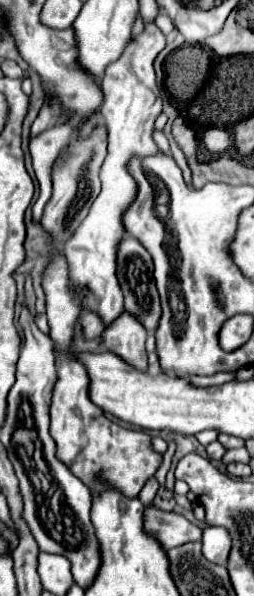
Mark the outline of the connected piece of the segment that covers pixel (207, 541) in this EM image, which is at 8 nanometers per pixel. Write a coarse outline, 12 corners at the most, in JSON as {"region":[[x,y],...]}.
{"region":[[205,527],[201,543],[207,561],[225,565],[229,533]]}

